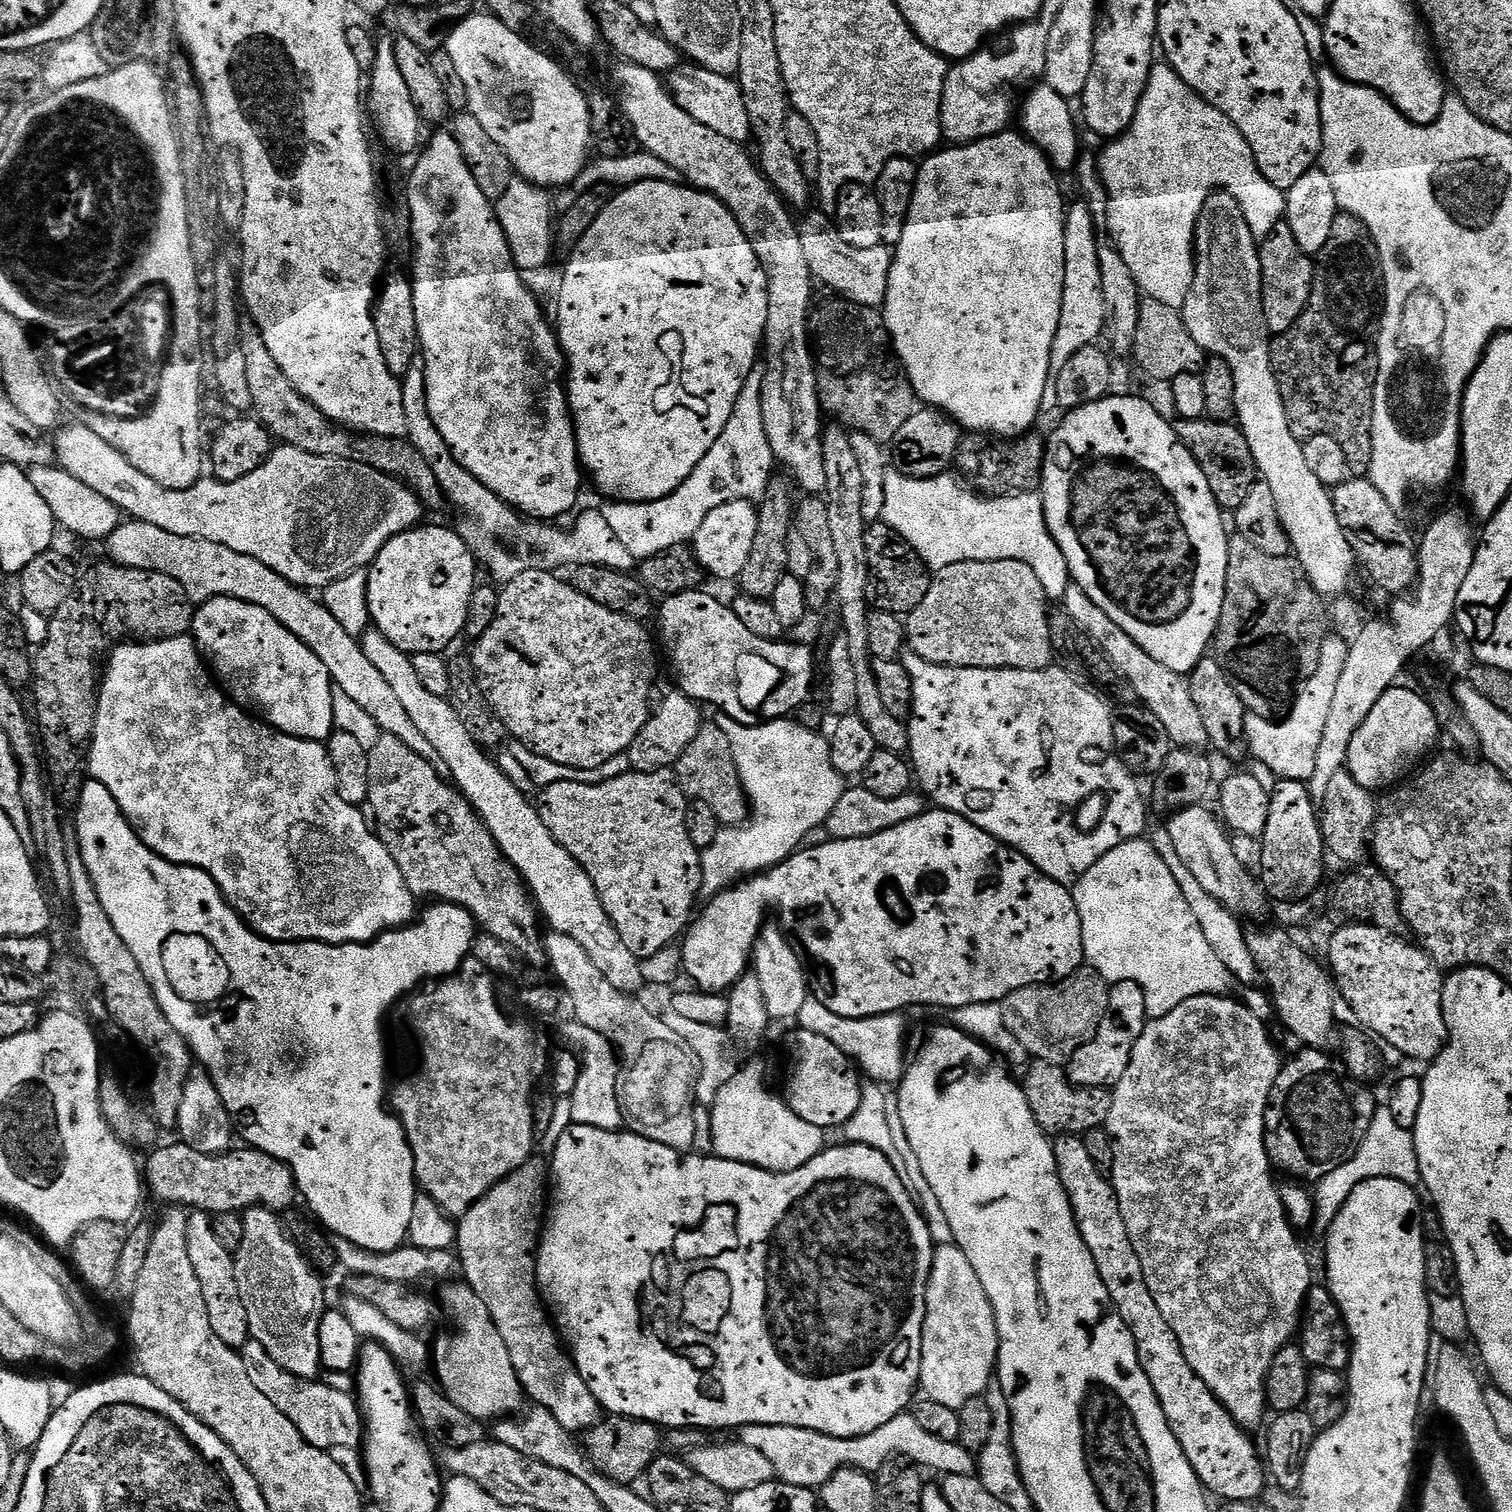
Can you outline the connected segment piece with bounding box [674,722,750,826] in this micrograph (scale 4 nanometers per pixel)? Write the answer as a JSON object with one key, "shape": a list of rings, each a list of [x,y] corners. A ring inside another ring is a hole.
{"shape":[[[705,723],[698,730],[698,738],[686,746],[680,759],[674,765],[676,780],[689,801],[706,802],[714,814],[718,814],[721,825],[740,826],[749,819],[750,805],[748,796],[738,774],[738,766],[734,762],[734,754],[730,746],[730,738],[720,729],[719,723]]]}

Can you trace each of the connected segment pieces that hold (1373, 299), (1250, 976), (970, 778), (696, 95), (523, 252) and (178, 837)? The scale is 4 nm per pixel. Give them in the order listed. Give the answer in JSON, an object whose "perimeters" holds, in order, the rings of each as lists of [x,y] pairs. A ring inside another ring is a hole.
{"perimeters":[[[[1340,212],[1334,218],[1326,246],[1314,258],[1314,267],[1316,273],[1306,310],[1290,330],[1279,333],[1271,341],[1272,369],[1294,438],[1302,442],[1318,434],[1334,438],[1346,454],[1349,473],[1353,477],[1367,477],[1372,461],[1372,395],[1378,371],[1378,325],[1384,310],[1384,275],[1370,230],[1349,212]]],[[[1160,826],[1156,833],[1150,836],[1154,850],[1158,850],[1158,858],[1162,858],[1162,862],[1166,862],[1170,874],[1174,874],[1178,886],[1182,890],[1183,896],[1186,898],[1190,911],[1193,912],[1194,918],[1198,918],[1198,926],[1202,926],[1202,934],[1206,934],[1206,942],[1210,942],[1214,954],[1218,954],[1218,959],[1222,961],[1222,966],[1226,966],[1226,970],[1230,970],[1233,981],[1240,986],[1252,986],[1261,979],[1260,971],[1256,968],[1254,962],[1254,954],[1250,954],[1250,946],[1246,946],[1246,928],[1243,928],[1241,917],[1235,912],[1231,912],[1226,906],[1222,906],[1222,902],[1218,902],[1218,898],[1214,898],[1210,894],[1206,894],[1206,889],[1198,882],[1198,878],[1194,878],[1194,874],[1190,874],[1190,870],[1186,870],[1186,866],[1182,863],[1182,858],[1178,858],[1178,850],[1174,850],[1174,841],[1170,839],[1167,827]]],[[[908,650],[903,653],[902,663],[906,671],[910,674],[910,686],[912,687],[912,715],[908,717],[908,752],[910,753],[910,763],[915,779],[922,789],[923,795],[929,801],[932,800],[937,809],[945,812],[953,812],[986,830],[994,838],[1001,840],[1003,844],[1008,844],[1015,852],[1020,852],[1042,874],[1054,878],[1054,882],[1065,886],[1075,885],[1102,854],[1114,850],[1114,846],[1122,846],[1122,842],[1127,840],[1139,840],[1145,835],[1144,827],[1148,824],[1149,805],[1146,803],[1146,796],[1140,793],[1137,777],[1124,763],[1119,755],[1114,754],[1114,730],[1112,722],[1114,719],[1113,709],[1108,709],[1103,695],[1091,692],[1091,687],[1083,688],[1079,684],[1073,673],[1060,666],[1043,668],[1042,670],[1018,670],[1017,668],[951,668],[942,666],[934,662],[926,662],[926,658],[917,656],[915,652]],[[1099,792],[1108,795],[1108,805],[1104,808],[1104,813],[1100,816],[1100,825],[1092,828],[1089,832],[1079,832],[1076,824],[1072,821],[1072,811],[1079,806],[1083,800],[1088,800],[1091,796],[1096,796]]],[[[684,62],[673,72],[667,73],[666,87],[682,110],[690,114],[690,118],[702,122],[702,126],[710,126],[714,134],[722,134],[722,138],[730,138],[742,145],[752,140],[750,114],[746,114],[746,98],[742,98],[739,80],[714,74],[714,70],[706,70],[699,64]]],[[[513,178],[510,190],[495,201],[494,207],[498,222],[502,222],[502,230],[508,239],[516,267],[525,273],[546,267],[554,249],[553,197],[539,184],[532,184],[523,178]]],[[[191,635],[175,636],[169,640],[121,642],[111,649],[107,660],[108,669],[105,672],[103,669],[102,679],[98,684],[96,725],[86,753],[86,772],[91,779],[102,782],[102,786],[106,786],[110,794],[114,794],[114,802],[118,802],[128,823],[140,833],[140,841],[145,846],[172,864],[188,864],[210,874],[225,900],[241,909],[249,908],[249,912],[246,912],[247,923],[253,932],[259,932],[265,940],[318,940],[321,944],[367,944],[368,941],[375,940],[381,932],[390,932],[394,928],[403,928],[413,923],[418,912],[417,897],[413,896],[406,886],[406,878],[402,878],[398,862],[390,858],[390,850],[386,850],[384,843],[370,827],[366,816],[364,821],[361,809],[350,802],[342,802],[334,778],[334,766],[328,757],[327,747],[321,741],[303,740],[279,732],[251,711],[241,708],[214,679]]]]}

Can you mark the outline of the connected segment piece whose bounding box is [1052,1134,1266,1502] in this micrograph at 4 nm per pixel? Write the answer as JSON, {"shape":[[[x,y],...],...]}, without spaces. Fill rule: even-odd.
{"shape":[[[1060,1134],[1055,1137],[1052,1149],[1056,1155],[1056,1169],[1060,1175],[1062,1186],[1068,1195],[1072,1213],[1076,1215],[1076,1225],[1098,1266],[1098,1274],[1102,1282],[1106,1282],[1106,1290],[1114,1302],[1120,1317],[1126,1322],[1130,1334],[1134,1338],[1134,1346],[1138,1350],[1138,1358],[1146,1378],[1150,1378],[1150,1386],[1154,1386],[1154,1394],[1162,1406],[1162,1414],[1166,1414],[1166,1422],[1170,1422],[1170,1430],[1174,1430],[1174,1438],[1178,1438],[1178,1446],[1182,1446],[1182,1454],[1194,1466],[1194,1474],[1198,1474],[1200,1483],[1213,1497],[1221,1496],[1221,1501],[1231,1502],[1243,1500],[1256,1502],[1261,1499],[1266,1484],[1266,1464],[1258,1451],[1258,1444],[1251,1440],[1249,1433],[1237,1424],[1235,1418],[1224,1409],[1222,1402],[1194,1374],[1190,1362],[1186,1362],[1186,1354],[1170,1326],[1162,1318],[1158,1306],[1154,1306],[1150,1290],[1142,1274],[1142,1262],[1138,1262],[1138,1254],[1130,1242],[1130,1234],[1126,1230],[1126,1222],[1120,1213],[1116,1191],[1112,1188],[1109,1177],[1100,1173],[1092,1152],[1083,1144],[1076,1134]]]}

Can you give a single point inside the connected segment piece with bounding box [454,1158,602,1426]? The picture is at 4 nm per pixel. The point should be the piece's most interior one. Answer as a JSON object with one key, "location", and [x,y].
{"location":[497,1240]}

